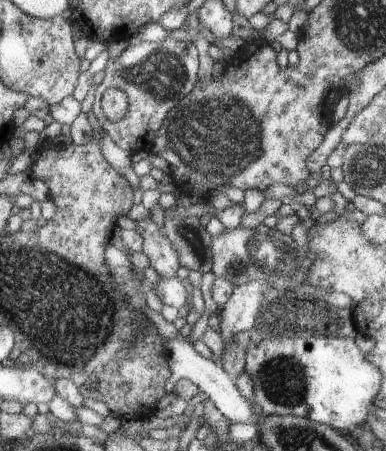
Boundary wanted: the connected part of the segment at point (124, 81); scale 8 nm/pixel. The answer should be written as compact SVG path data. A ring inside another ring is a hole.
M171 38L155 42L140 41L137 45L128 45L118 59L110 59L104 71L106 77L96 88L96 102L92 110L94 116L121 149L132 154L148 155L171 111L195 89L198 80L198 52L194 44ZM110 87L123 90L130 104L126 116L114 122L102 118L102 108L98 102L102 92Z

